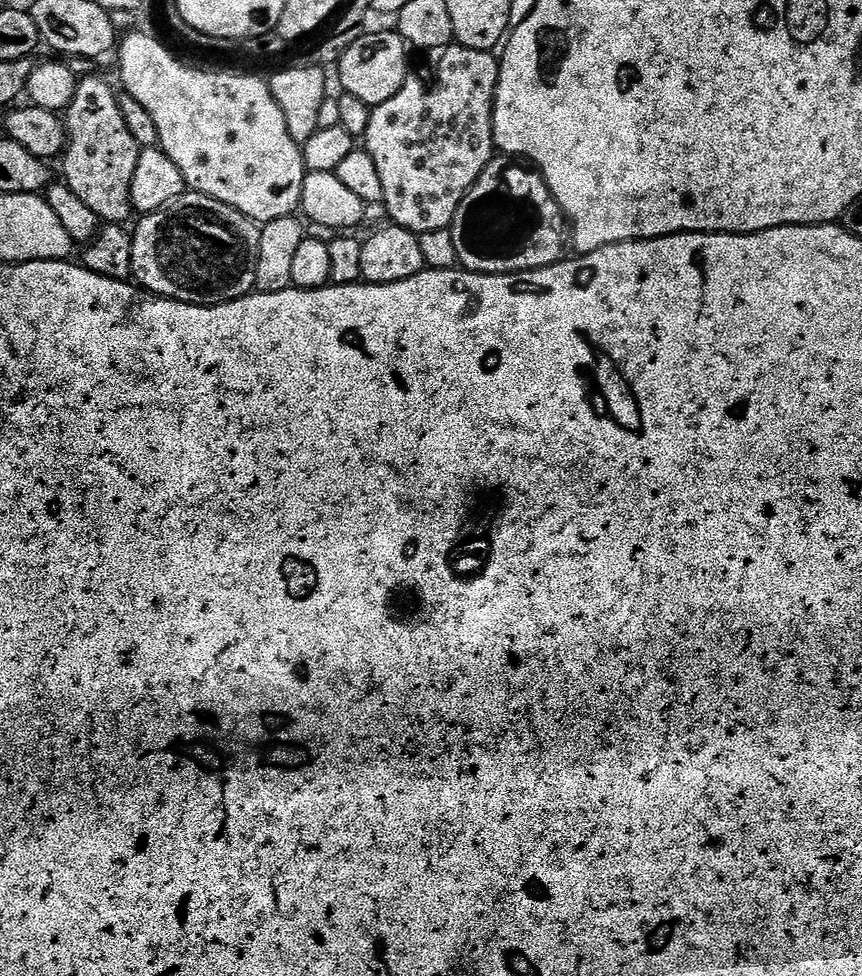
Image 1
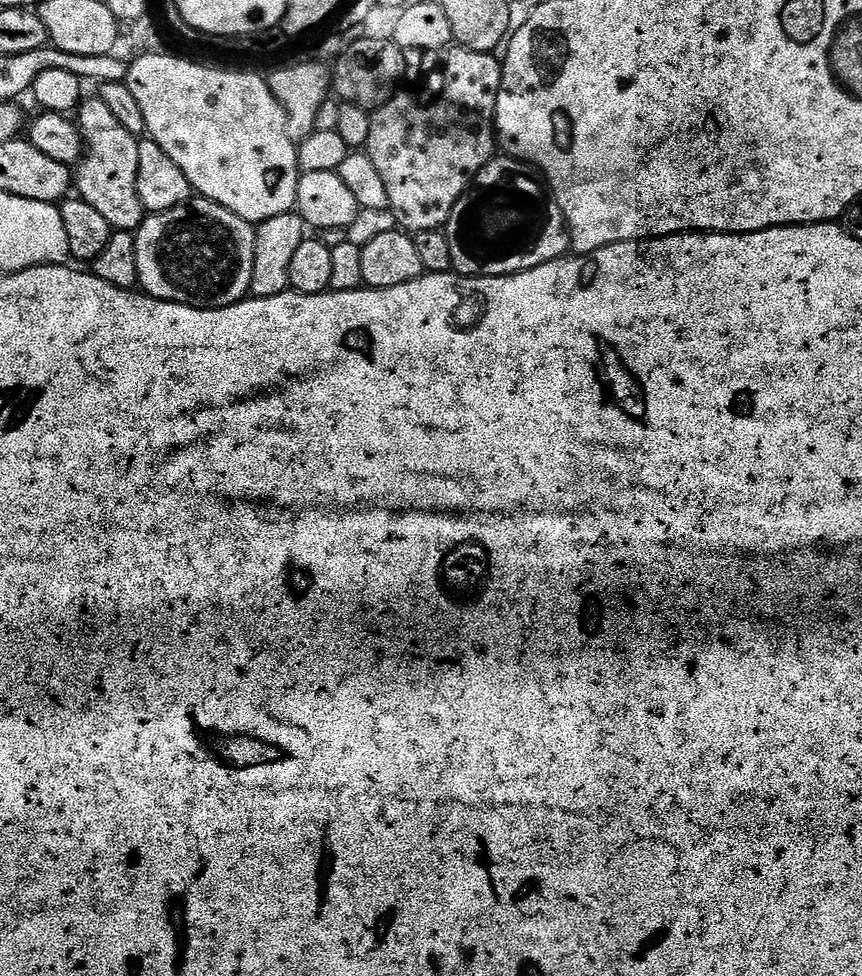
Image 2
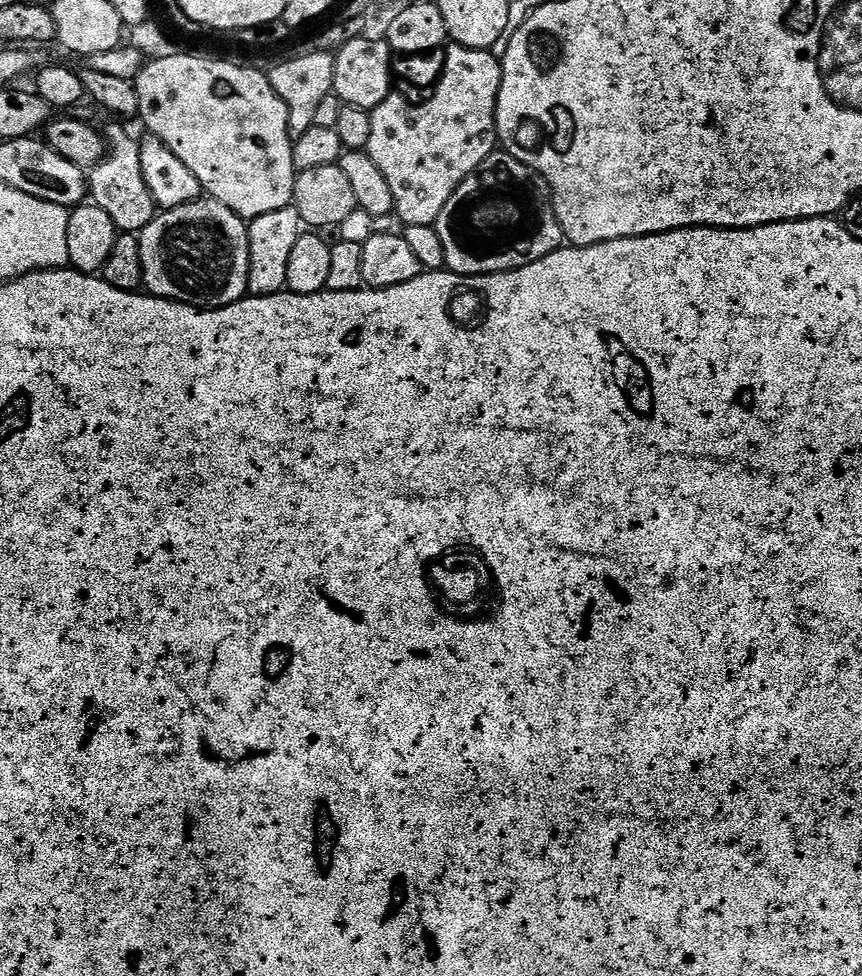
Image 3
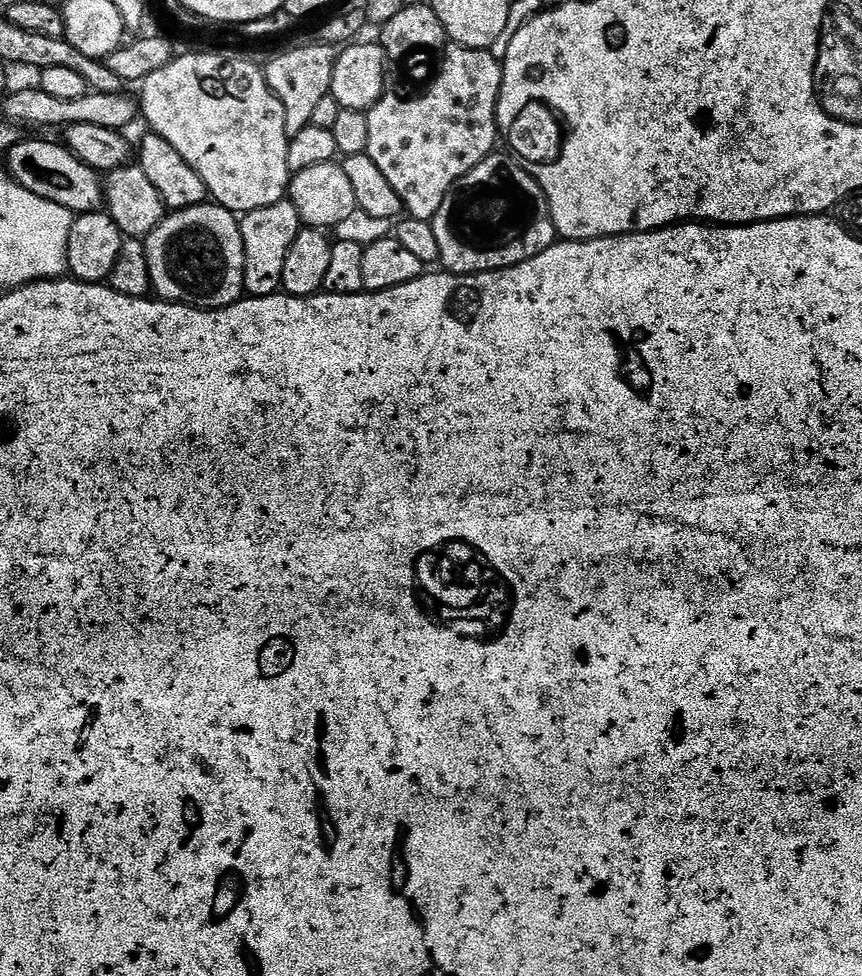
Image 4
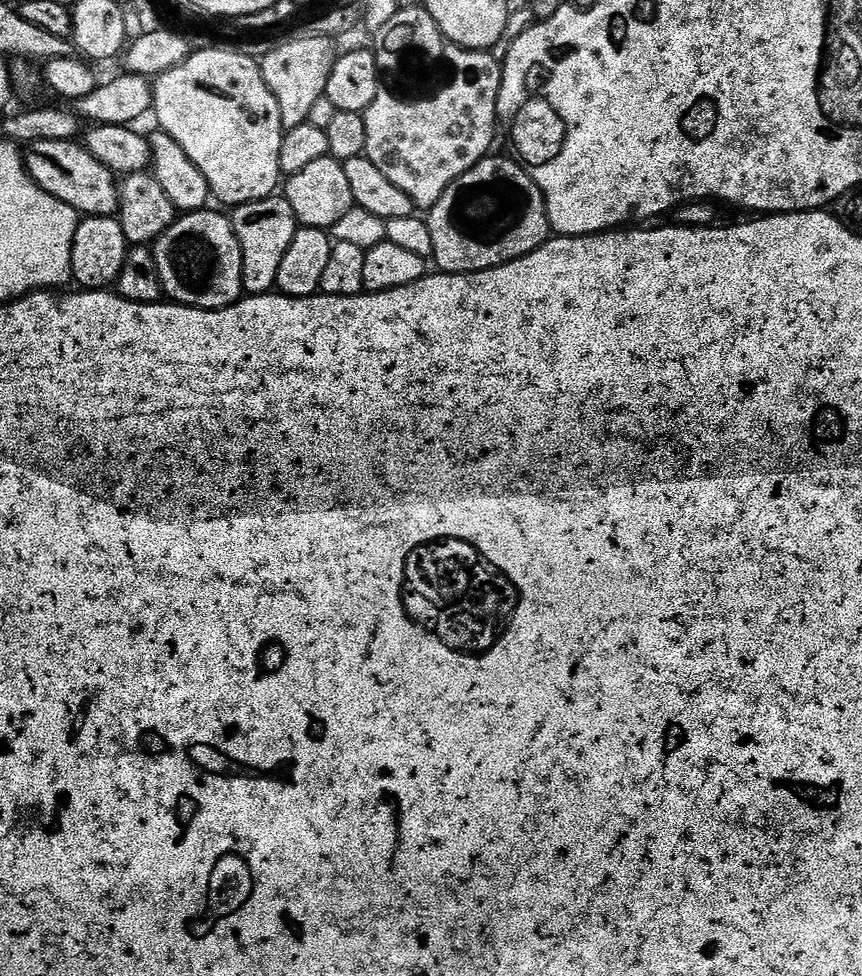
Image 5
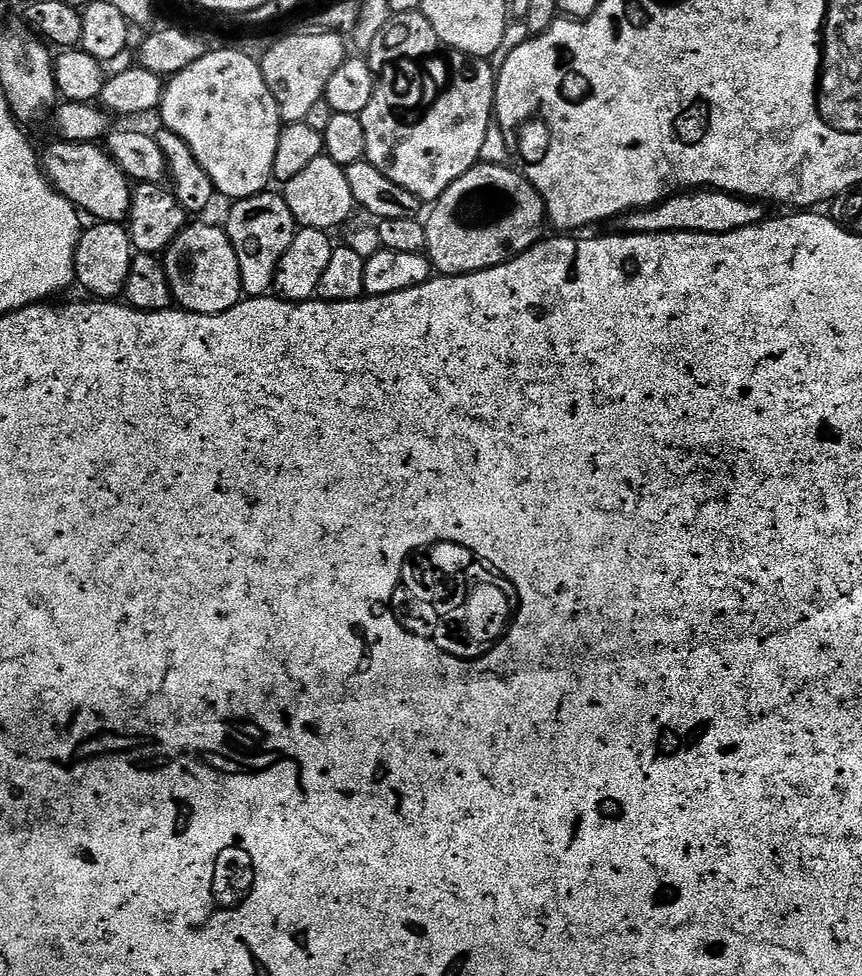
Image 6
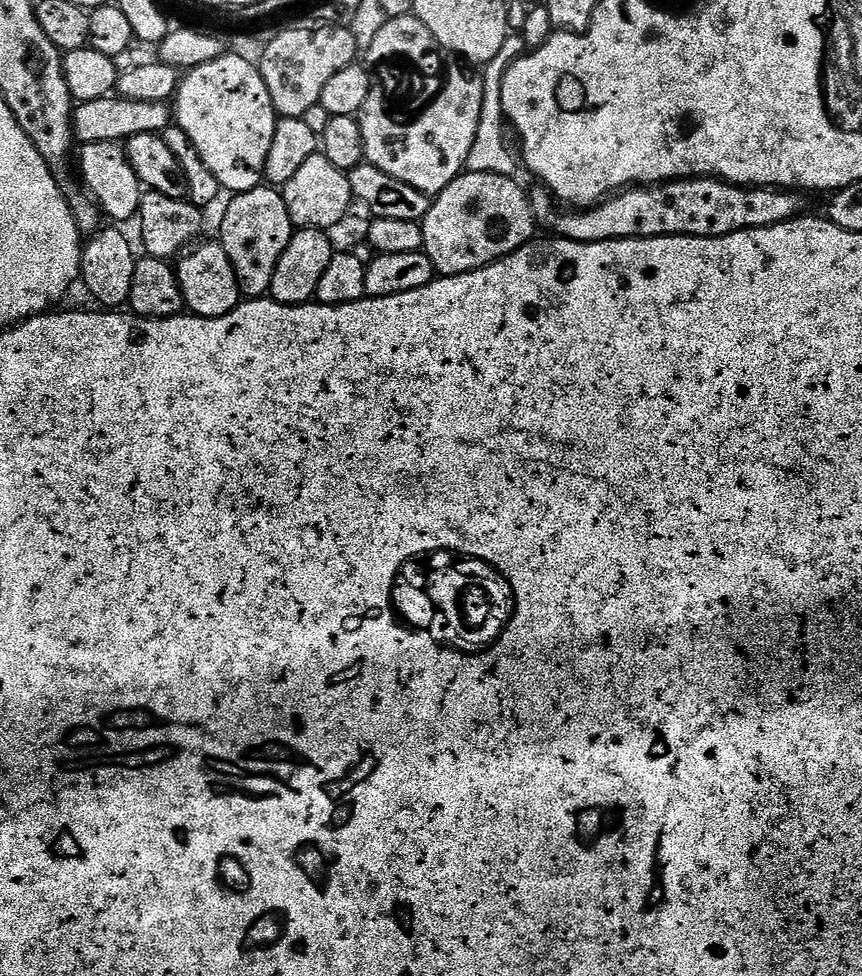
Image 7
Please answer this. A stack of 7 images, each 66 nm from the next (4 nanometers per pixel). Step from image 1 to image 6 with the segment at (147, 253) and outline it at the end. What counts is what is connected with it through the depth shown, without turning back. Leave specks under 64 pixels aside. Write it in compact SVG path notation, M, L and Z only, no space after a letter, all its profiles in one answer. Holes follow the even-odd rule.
M189 223L188 227L174 238L174 242L163 253L162 259L166 278L170 282L173 301L183 311L197 312L203 316L217 316L240 303L242 289L238 270L238 254L234 254L234 246L223 227L215 228L212 224Z

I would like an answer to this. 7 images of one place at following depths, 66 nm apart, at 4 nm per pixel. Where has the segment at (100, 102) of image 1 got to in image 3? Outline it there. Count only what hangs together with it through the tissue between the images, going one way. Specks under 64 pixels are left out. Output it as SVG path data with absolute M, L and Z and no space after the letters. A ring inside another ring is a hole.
M112 122L112 125L110 125L108 128L108 132L106 131L106 155L104 159L101 160L95 168L91 169L91 171L87 173L88 191L90 193L91 203L102 206L102 210L106 210L106 214L110 214L110 218L112 219L112 221L114 221L114 226L116 227L116 229L118 229L120 232L134 232L139 234L143 232L146 226L150 226L150 222L158 214L158 209L156 203L154 202L154 198L150 198L150 190L146 190L146 178L142 178L142 161L140 161L138 158L138 146L140 145L140 141L135 135L133 137L127 136L127 134L124 133L123 130L120 129L119 126L116 124L119 123Z

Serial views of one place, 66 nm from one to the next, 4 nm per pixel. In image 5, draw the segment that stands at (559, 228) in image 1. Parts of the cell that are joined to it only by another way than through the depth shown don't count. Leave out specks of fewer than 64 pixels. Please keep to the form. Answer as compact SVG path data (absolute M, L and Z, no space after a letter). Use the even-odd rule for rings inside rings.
M496 155L459 176L427 213L434 237L432 260L440 272L485 272L538 250L550 239L542 190L515 159Z

